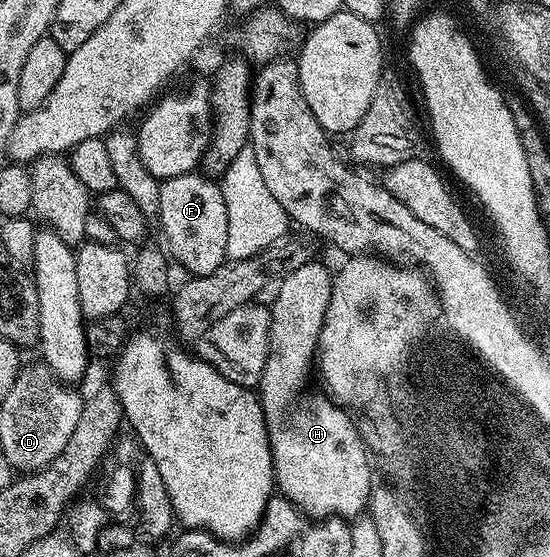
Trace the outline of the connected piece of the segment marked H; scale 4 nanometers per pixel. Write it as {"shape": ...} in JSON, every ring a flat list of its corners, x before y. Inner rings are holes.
{"shape":[[315,261,304,262,278,283,279,291,275,294,275,303,270,303,269,306,271,331,265,368,259,377,257,393,267,421,267,438,271,441,271,459,278,493,289,499,312,520,336,516,344,520,354,520,368,509,373,489,373,462,367,446,364,445,360,427,355,427,347,415,350,413,330,397,320,393,321,395,307,394,302,398,303,389,307,386,307,377,313,374,313,363,317,358,319,337,325,312,329,308,333,285,332,271,327,271,321,263]]}

